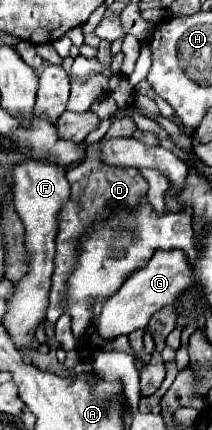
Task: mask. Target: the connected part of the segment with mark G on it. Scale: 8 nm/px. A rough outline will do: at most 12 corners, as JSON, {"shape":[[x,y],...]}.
{"shape":[[154,251],[104,303],[104,339],[146,329],[192,289],[184,251]]}

